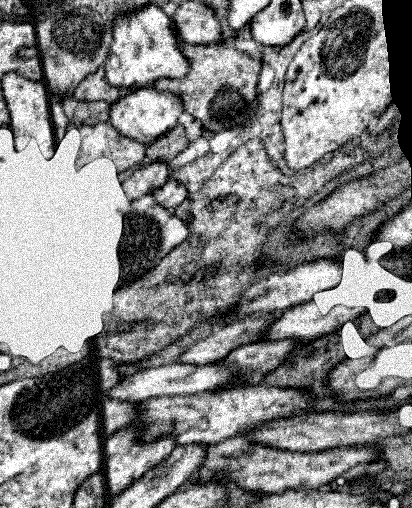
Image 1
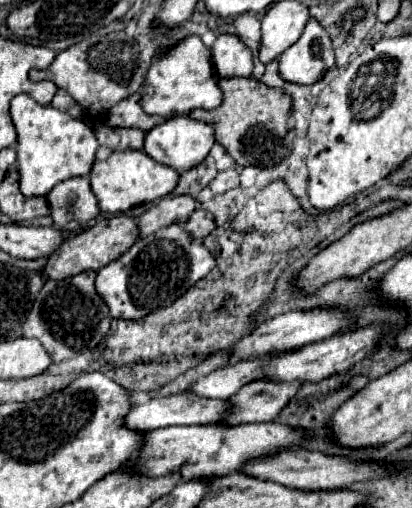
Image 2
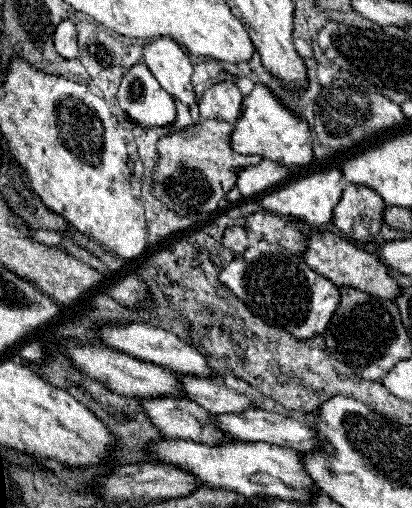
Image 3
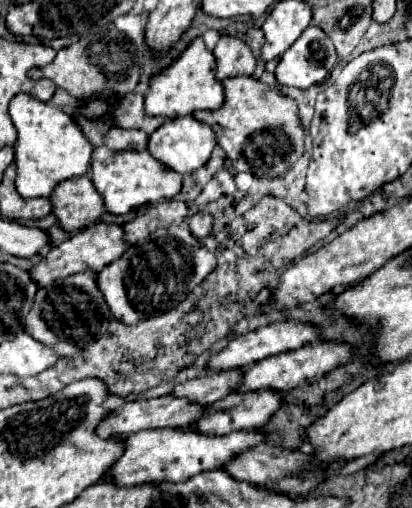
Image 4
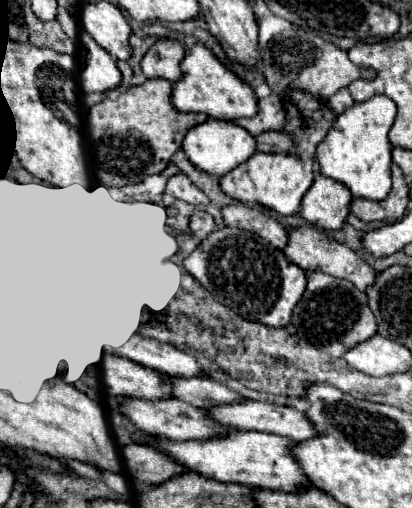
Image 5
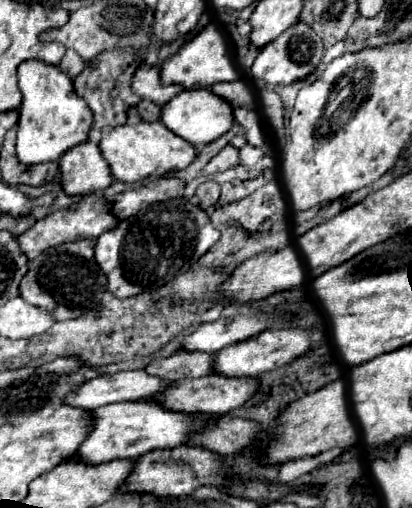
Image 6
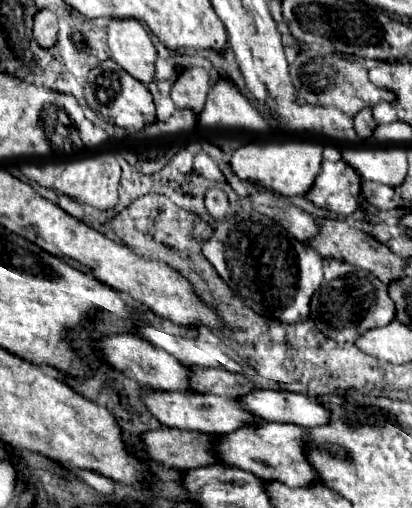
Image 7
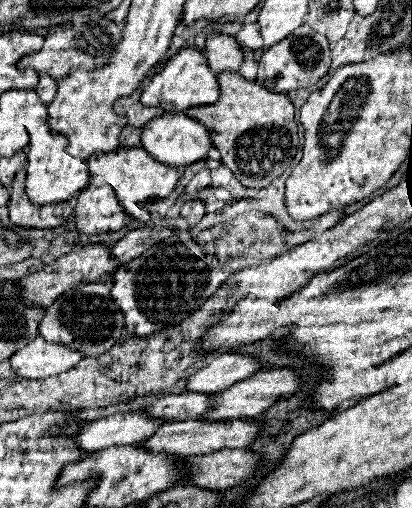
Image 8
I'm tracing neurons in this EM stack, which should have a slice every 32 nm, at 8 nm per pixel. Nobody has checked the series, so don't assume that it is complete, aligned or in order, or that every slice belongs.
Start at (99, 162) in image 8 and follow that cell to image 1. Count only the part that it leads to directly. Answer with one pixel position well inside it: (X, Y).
(98, 152)

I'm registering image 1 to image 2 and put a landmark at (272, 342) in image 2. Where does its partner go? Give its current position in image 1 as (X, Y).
(255, 307)

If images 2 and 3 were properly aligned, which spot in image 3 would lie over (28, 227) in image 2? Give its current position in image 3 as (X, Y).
(406, 240)

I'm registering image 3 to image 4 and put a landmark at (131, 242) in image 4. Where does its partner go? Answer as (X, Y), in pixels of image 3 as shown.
(304, 257)

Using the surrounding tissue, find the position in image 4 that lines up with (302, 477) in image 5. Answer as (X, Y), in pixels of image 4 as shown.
(103, 476)

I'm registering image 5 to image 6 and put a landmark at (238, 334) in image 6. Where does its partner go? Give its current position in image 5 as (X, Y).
(154, 361)

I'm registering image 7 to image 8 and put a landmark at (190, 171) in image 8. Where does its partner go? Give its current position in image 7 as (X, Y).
(216, 155)

